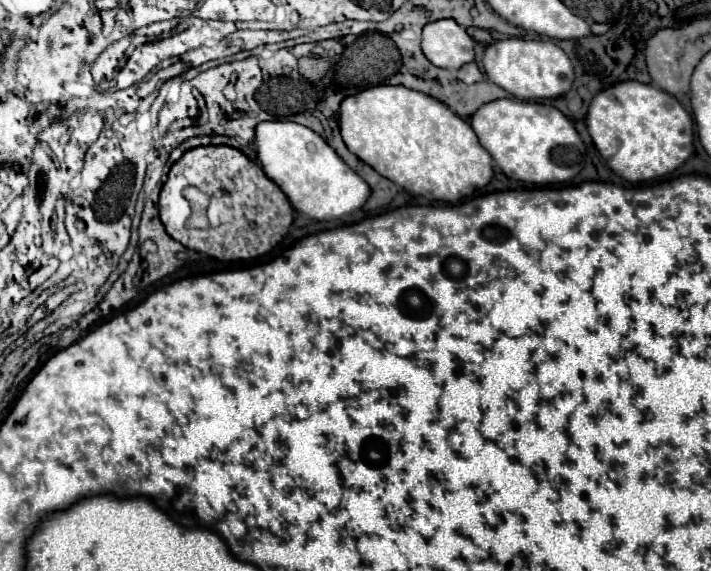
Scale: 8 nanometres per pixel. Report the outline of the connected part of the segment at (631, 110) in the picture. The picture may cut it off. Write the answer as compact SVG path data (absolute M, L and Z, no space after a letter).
M628 80L602 90L590 104L586 124L602 158L628 182L666 176L682 166L694 152L690 114L674 96L650 84Z

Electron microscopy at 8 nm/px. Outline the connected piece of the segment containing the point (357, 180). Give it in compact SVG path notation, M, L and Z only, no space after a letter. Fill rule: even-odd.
M260 122L256 128L258 162L282 188L292 206L320 222L332 222L360 210L370 198L370 186L362 180L314 130L296 122Z

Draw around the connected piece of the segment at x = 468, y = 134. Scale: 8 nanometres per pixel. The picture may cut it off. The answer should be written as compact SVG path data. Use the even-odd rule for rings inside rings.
M374 86L346 98L340 106L340 132L348 150L362 162L394 184L406 188L410 194L418 194L428 200L458 202L484 188L494 176L492 156L480 146L472 126L436 98L404 86Z

